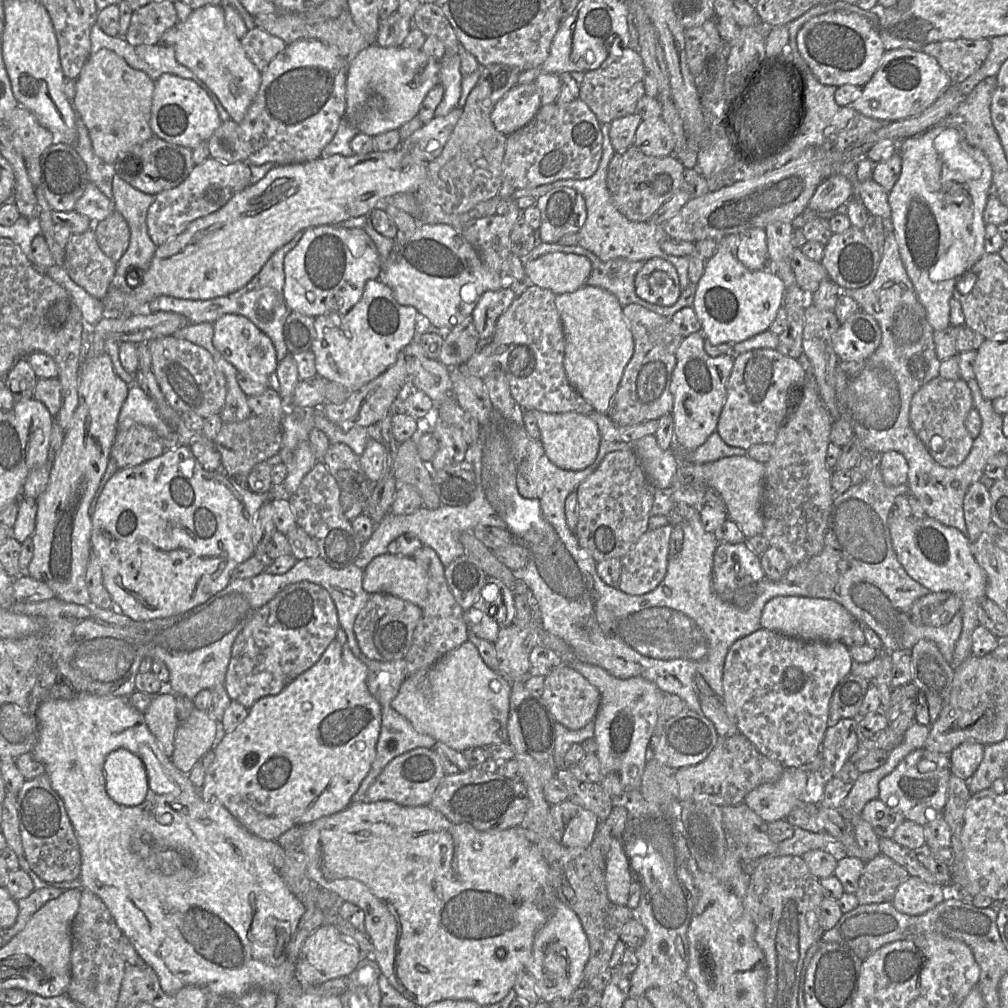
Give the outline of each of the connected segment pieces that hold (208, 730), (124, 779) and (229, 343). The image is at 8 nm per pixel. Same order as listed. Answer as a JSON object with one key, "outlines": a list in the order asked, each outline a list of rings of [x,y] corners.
{"outlines":[[[[194,707],[189,717],[179,723],[176,730],[171,757],[174,766],[189,774],[197,762],[213,749],[218,723],[207,710]]],[[[120,748],[109,753],[103,771],[105,788],[109,797],[122,806],[141,804],[148,791],[148,780],[141,759]]],[[[226,314],[213,323],[212,343],[214,348],[238,373],[255,379],[273,379],[278,366],[275,348],[271,339],[251,321],[241,315]]]]}

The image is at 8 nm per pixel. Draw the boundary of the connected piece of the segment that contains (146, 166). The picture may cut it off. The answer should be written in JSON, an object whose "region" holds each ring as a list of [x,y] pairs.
{"region":[[[155,135],[121,154],[114,164],[115,171],[132,187],[151,195],[181,184],[196,166],[193,150],[167,142]]]}

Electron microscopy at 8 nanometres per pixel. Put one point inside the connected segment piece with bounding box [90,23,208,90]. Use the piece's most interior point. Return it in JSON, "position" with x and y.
{"position":[154,60]}

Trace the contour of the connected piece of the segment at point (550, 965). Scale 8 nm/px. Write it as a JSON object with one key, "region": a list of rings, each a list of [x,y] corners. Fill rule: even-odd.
{"region":[[[561,900],[557,901],[553,914],[535,935],[532,956],[526,967],[535,980],[539,999],[551,1003],[569,996],[582,986],[589,956],[589,941],[578,915]]]}

